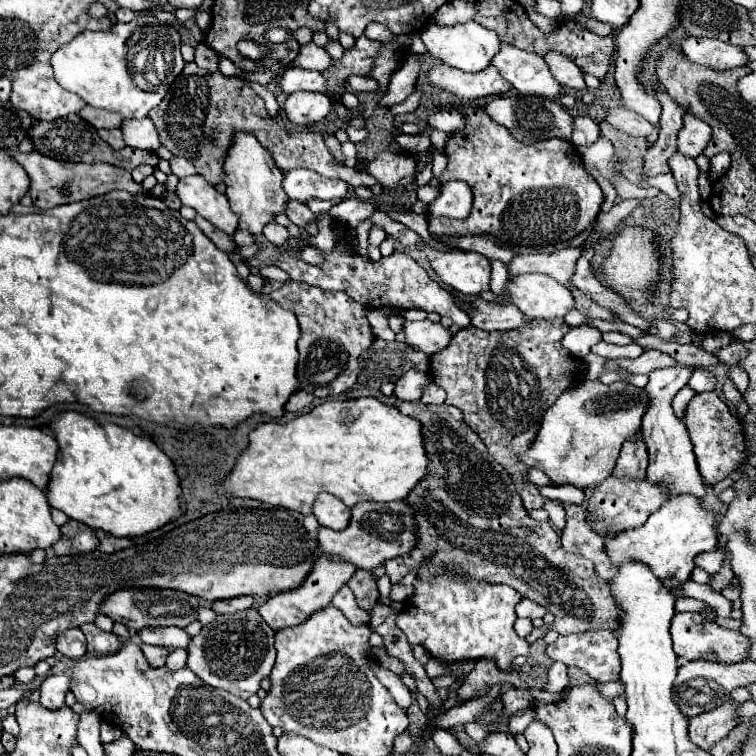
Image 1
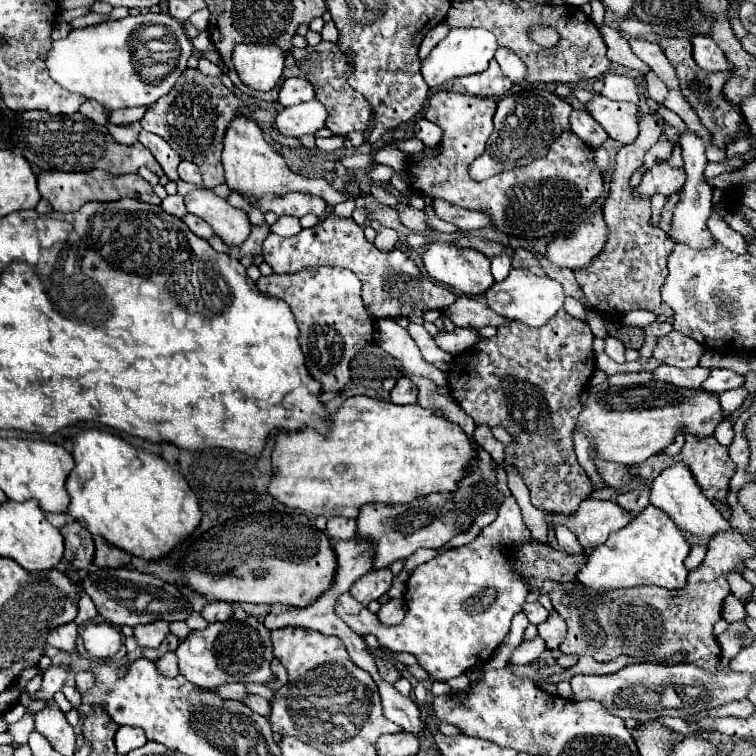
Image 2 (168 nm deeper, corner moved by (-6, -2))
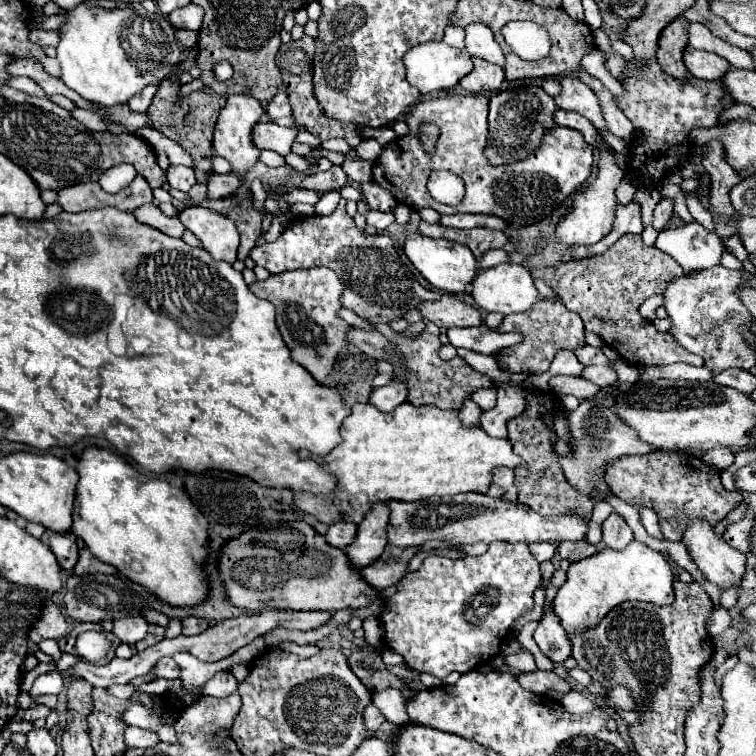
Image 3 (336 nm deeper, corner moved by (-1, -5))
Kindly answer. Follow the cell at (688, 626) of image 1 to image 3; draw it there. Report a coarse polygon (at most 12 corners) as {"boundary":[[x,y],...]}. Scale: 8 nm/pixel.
{"boundary":[[715,607],[707,622],[712,637],[731,627],[727,609]]}

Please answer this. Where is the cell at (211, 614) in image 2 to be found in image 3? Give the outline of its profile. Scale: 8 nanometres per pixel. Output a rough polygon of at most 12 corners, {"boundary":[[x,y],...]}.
{"boundary":[[187,617],[183,635],[197,635],[209,627],[205,619]]}

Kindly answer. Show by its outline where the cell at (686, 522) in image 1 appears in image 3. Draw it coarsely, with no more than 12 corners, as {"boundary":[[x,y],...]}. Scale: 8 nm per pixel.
{"boundary":[[639,541],[575,561],[553,613],[571,639],[623,601],[671,605],[673,571]]}

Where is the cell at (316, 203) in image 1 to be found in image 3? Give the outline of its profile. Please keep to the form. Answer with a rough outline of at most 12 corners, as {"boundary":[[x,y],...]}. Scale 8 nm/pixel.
{"boundary":[[227,97],[213,147],[243,177],[257,163],[251,129],[263,107]]}

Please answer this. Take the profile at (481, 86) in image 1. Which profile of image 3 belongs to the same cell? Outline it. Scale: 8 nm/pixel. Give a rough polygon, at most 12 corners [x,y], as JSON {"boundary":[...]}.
{"boundary":[[473,59],[461,87],[485,95],[499,91],[503,67]]}

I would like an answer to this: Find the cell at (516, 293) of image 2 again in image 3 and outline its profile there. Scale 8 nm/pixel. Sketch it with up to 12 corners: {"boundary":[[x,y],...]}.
{"boundary":[[513,263],[481,269],[471,295],[481,309],[523,313],[539,299]]}

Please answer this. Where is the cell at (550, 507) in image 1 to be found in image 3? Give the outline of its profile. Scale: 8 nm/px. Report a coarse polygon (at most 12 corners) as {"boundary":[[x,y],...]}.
{"boundary":[[563,541],[557,551],[569,563],[599,553],[587,541]]}

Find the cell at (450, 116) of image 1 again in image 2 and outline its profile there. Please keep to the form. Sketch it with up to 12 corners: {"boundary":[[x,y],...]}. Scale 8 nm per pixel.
{"boundary":[[420,118],[414,126],[414,136],[424,146],[436,146],[442,132],[436,124]]}

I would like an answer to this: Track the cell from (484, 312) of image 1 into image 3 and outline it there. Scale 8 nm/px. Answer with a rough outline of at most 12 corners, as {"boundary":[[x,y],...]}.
{"boundary":[[449,293],[421,301],[427,321],[445,329],[477,327],[479,311]]}

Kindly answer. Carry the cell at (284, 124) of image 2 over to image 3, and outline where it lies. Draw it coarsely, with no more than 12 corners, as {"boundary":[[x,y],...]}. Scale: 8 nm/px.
{"boundary":[[257,123],[253,141],[257,149],[279,155],[291,151],[297,127]]}

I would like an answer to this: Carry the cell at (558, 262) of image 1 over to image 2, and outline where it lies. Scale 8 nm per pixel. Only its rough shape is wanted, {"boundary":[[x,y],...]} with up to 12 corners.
{"boundary":[[594,214],[570,236],[548,244],[546,258],[578,270],[606,244],[608,228]]}

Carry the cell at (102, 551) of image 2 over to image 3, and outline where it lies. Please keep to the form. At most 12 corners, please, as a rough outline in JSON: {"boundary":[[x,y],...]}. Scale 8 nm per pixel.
{"boundary":[[77,539],[79,561],[75,575],[107,573],[117,569],[101,563],[87,545]]}

